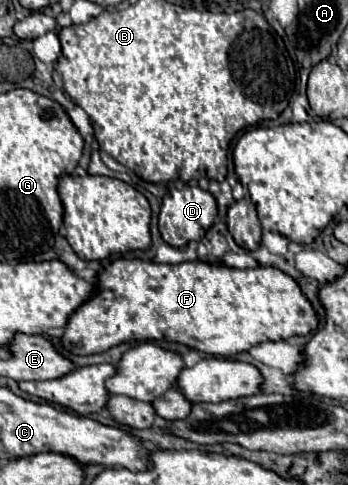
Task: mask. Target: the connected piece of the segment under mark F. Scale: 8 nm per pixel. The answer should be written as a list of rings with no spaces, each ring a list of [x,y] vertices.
[[[119,258],[99,272],[97,294],[69,318],[63,342],[73,354],[87,356],[123,342],[169,340],[229,358],[269,340],[309,336],[317,328],[319,314],[301,286],[279,268],[235,270],[207,260],[171,266]]]

